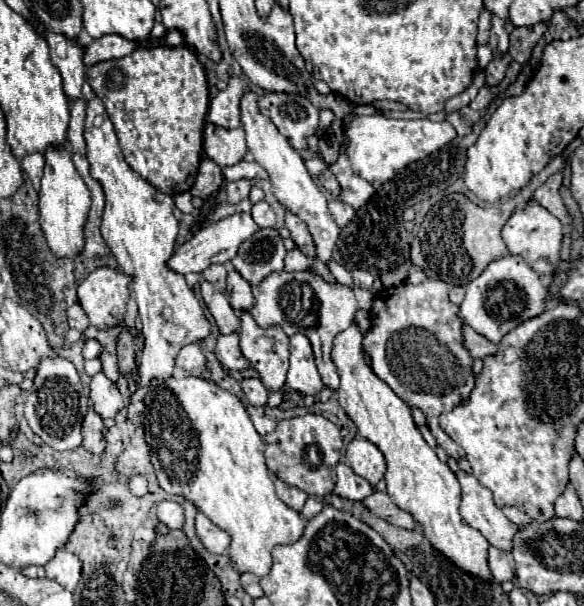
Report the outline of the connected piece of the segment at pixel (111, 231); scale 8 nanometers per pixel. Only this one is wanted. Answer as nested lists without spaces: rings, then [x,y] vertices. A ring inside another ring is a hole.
[[[99,98],[89,100],[87,118],[85,118],[85,142],[87,142],[87,160],[91,164],[91,176],[101,182],[105,190],[105,212],[101,222],[101,234],[115,254],[121,270],[131,278],[131,290],[139,306],[139,318],[143,322],[145,348],[139,368],[139,390],[131,396],[127,408],[129,418],[143,412],[143,396],[147,392],[149,380],[169,378],[175,368],[175,358],[179,350],[187,344],[201,342],[211,334],[211,324],[205,318],[201,304],[187,286],[183,274],[173,272],[167,266],[167,260],[173,254],[179,222],[173,216],[173,198],[165,192],[159,192],[125,162],[113,124],[105,112],[105,106]]]

